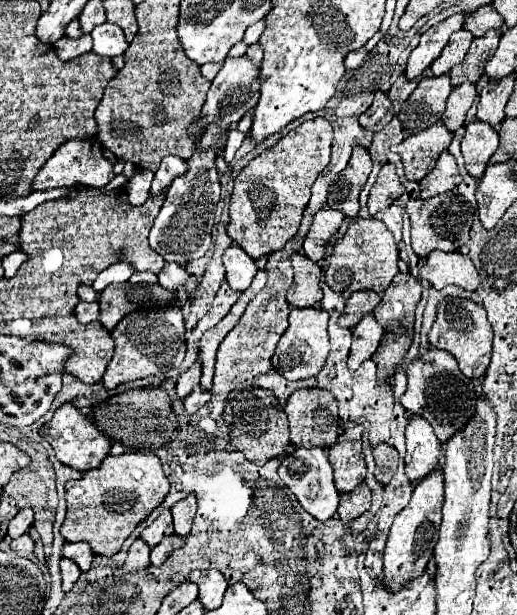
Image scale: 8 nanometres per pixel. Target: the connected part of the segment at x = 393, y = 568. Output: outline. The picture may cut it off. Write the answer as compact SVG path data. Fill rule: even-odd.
M441 468L431 470L425 478L417 482L413 488L411 502L395 516L395 522L389 530L385 554L383 554L383 574L391 590L397 590L407 580L419 576L435 548L435 542L439 538L439 522L441 522L441 504L443 504L443 472Z

